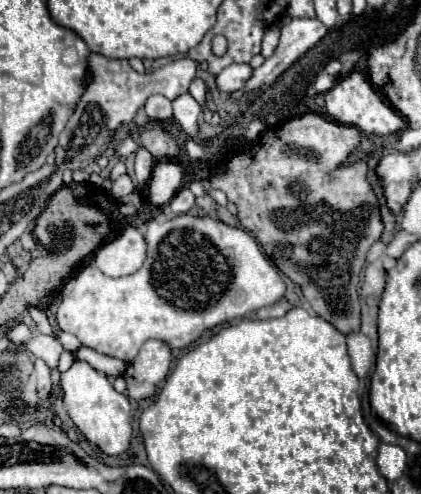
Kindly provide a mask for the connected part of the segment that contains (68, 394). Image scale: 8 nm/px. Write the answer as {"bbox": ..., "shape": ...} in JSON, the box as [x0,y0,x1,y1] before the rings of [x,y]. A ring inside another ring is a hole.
{"bbox":[60,360,132,456],"shape":[[[74,360],[74,364],[60,374],[60,386],[64,390],[64,404],[72,422],[102,452],[118,456],[128,450],[132,428],[130,428],[130,402],[124,394],[116,392],[106,374],[100,374],[84,360]]]}

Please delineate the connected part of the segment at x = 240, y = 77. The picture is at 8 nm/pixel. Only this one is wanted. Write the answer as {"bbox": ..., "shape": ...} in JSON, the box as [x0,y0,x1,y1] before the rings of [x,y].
{"bbox":[216,64,252,92],"shape":[[[230,64],[216,76],[216,86],[220,92],[234,92],[250,78],[252,68],[248,64]]]}

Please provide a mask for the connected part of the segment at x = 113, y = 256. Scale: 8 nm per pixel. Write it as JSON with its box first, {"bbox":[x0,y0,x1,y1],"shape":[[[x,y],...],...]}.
{"bbox":[94,226,146,278],"shape":[[[124,226],[122,234],[102,244],[94,254],[94,266],[106,276],[118,278],[134,274],[146,256],[146,242],[136,226]]]}

